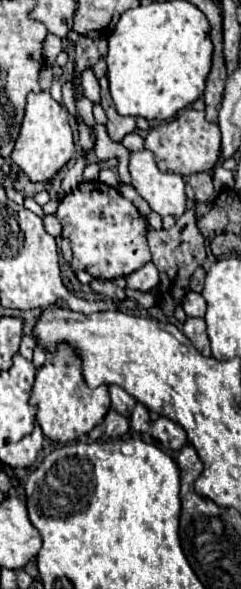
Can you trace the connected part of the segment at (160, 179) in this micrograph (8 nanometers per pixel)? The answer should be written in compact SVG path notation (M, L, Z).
M146 149L132 153L130 175L134 189L160 217L172 215L174 219L178 219L184 215L188 201L184 193L184 179L176 173L162 173L156 165L154 153Z

